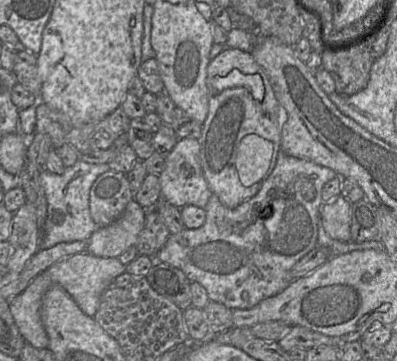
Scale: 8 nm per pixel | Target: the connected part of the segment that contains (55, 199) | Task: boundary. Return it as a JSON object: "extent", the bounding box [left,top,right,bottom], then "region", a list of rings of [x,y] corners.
{"extent":[40,160,109,249],"region":[[[82,160],[66,167],[60,175],[45,169],[40,171],[40,183],[47,201],[47,214],[41,230],[40,249],[48,249],[62,242],[88,240],[100,228],[92,219],[89,210],[89,193],[97,177],[109,169],[108,164],[90,164]]]}

